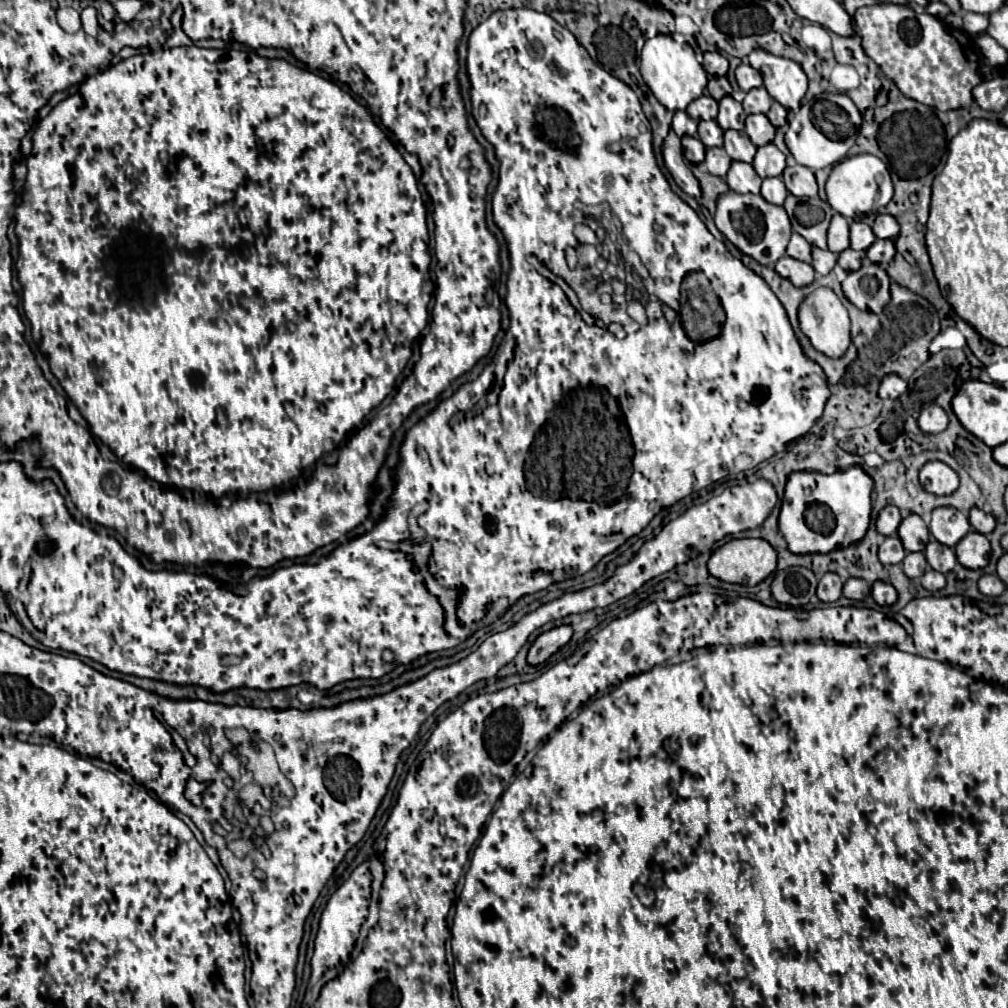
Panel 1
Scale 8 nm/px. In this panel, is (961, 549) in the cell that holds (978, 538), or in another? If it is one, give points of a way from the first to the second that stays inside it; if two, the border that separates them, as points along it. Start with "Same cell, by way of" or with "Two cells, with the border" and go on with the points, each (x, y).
Same cell, by way of (968, 539)

